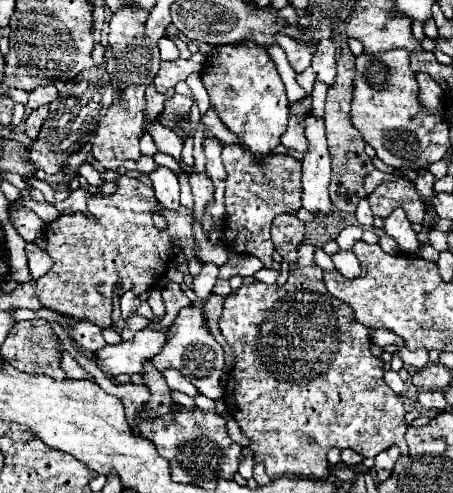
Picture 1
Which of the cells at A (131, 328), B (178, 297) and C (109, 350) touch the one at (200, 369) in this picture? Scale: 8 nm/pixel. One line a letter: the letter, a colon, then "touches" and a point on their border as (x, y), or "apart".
A: apart
B: touches (176, 313)
C: touches (161, 346)

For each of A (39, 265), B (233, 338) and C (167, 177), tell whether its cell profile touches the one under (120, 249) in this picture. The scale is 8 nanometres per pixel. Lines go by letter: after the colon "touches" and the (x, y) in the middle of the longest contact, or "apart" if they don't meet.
A: touches (50, 267)
B: apart
C: touches (159, 201)

